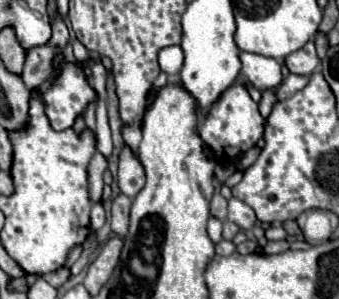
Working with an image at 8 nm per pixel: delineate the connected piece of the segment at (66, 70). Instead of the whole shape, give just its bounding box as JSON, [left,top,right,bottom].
[41,52,97,132]

